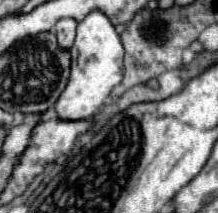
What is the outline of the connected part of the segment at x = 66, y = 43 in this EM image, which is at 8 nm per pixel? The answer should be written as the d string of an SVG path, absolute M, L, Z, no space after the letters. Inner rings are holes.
M62 18L56 22L54 30L56 30L56 38L58 38L58 48L70 50L74 36L76 36L76 20L74 18Z

